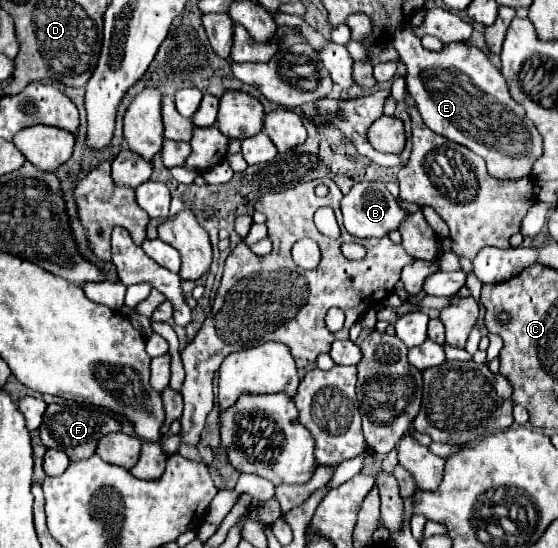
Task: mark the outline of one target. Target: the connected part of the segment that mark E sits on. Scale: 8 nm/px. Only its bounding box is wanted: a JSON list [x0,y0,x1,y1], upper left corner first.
[390,25,542,177]

